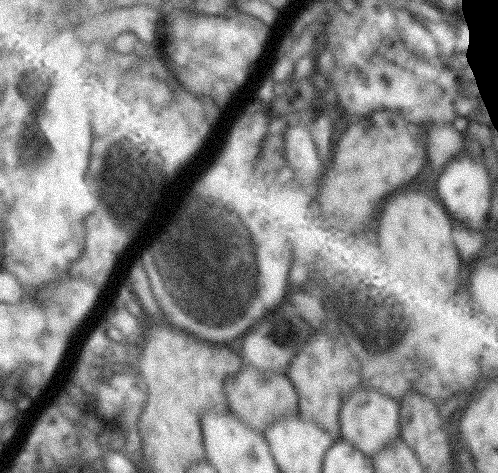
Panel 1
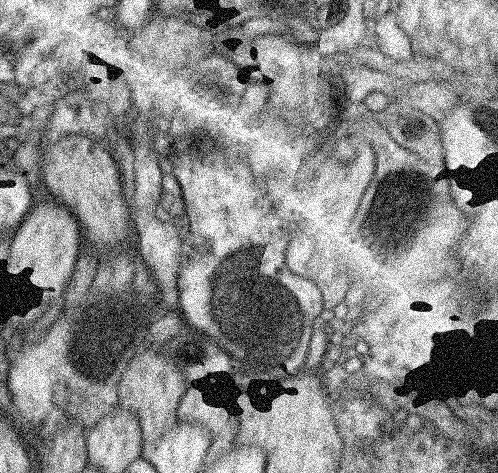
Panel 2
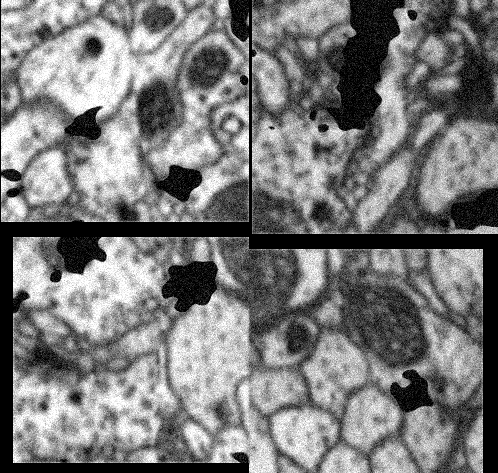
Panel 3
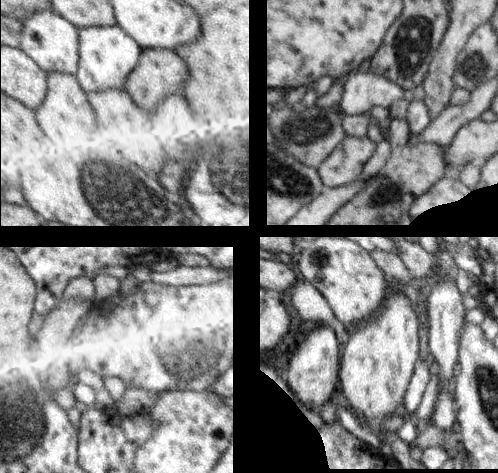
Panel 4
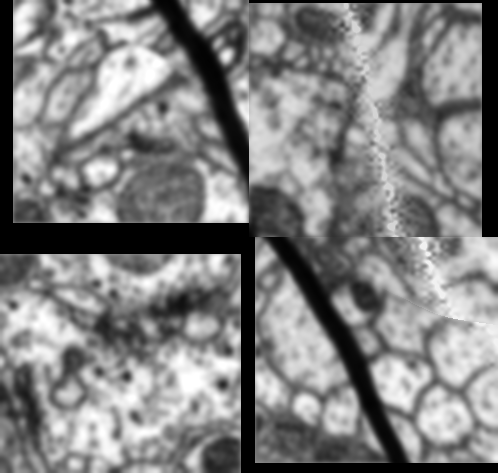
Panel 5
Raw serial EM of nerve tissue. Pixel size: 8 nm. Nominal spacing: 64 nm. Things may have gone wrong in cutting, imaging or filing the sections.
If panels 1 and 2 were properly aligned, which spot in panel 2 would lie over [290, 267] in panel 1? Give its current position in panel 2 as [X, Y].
[179, 295]

